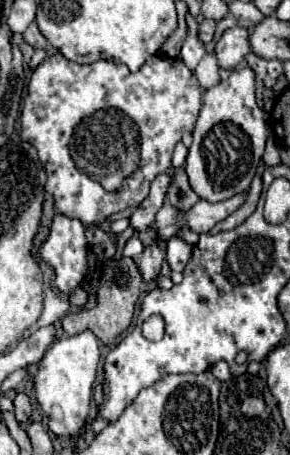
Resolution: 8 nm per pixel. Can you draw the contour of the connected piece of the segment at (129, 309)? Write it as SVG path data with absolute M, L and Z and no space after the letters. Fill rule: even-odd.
M121 257L119 261L107 261L103 267L103 275L97 289L97 305L93 309L79 309L75 313L69 313L63 317L63 329L69 335L77 335L85 329L91 329L103 343L111 345L127 327L131 325L133 311L137 305L137 299L141 295L141 273L131 257Z

